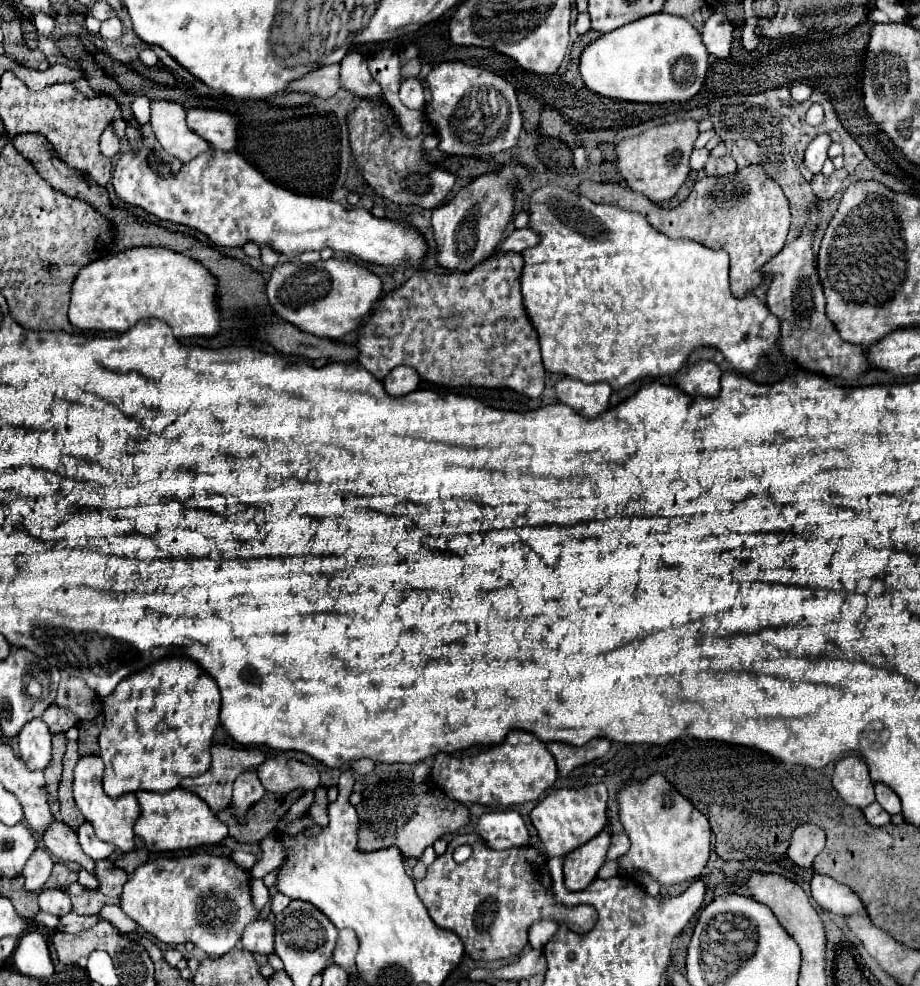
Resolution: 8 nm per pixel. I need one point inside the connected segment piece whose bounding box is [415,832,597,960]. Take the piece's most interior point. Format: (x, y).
(489, 901)

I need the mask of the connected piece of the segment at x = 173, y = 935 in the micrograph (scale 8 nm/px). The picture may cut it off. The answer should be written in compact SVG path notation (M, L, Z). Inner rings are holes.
M213 854L157 858L155 862L145 862L131 874L127 884L123 886L121 908L157 940L169 946L193 942L207 956L223 956L233 950L235 944L241 940L245 926L259 918L259 910L253 906L251 900L251 872L237 866L231 858Z

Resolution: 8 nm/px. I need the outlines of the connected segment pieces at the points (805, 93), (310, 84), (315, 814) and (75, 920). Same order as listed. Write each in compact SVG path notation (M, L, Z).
M795 84L793 88L791 88L791 98L795 100L795 102L805 102L809 96L811 96L811 86L807 86L807 84Z
M331 64L331 66L323 66L315 72L311 72L307 78L297 80L297 84L293 84L293 88L289 88L289 90L313 92L319 98L331 98L331 96L335 96L335 92L339 88L341 88L341 84L339 84L339 64Z
M317 788L315 790L315 802L309 808L311 818L321 827L327 826L329 823L329 816L327 816L327 790L325 788Z
M69 912L67 916L61 918L61 930L67 930L67 932L81 932L85 928L91 928L93 924L97 924L99 916L93 914L93 916L79 916L75 912Z

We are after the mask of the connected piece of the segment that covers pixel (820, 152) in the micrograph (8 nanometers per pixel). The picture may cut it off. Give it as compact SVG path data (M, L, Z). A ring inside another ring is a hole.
M821 134L817 136L815 140L811 140L810 144L807 144L805 148L805 166L813 172L813 174L819 174L821 168L823 168L823 162L827 160L827 148L831 144L831 138L827 134Z

